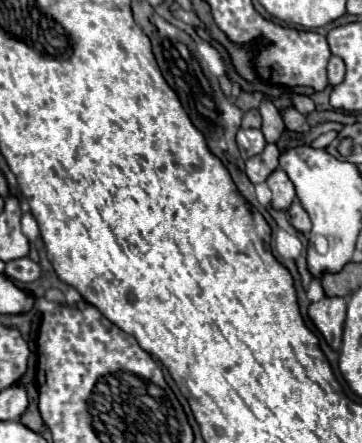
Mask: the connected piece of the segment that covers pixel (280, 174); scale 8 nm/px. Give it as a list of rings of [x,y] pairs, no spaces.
[[[280,168],[274,170],[274,174],[270,174],[266,184],[272,190],[272,208],[288,210],[296,194],[294,194],[294,184],[290,182],[290,178],[286,178],[286,172]]]

